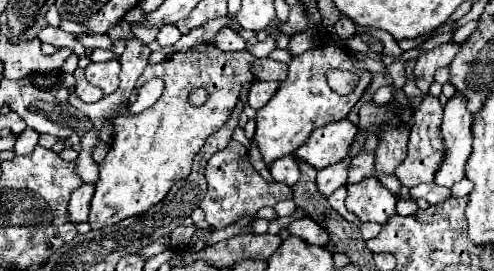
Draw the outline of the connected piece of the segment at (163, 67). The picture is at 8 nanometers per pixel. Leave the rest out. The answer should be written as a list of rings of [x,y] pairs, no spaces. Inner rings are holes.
[[[198,45],[192,51],[174,53],[162,63],[148,65],[144,69],[130,95],[130,105],[135,103],[136,91],[142,83],[154,75],[162,75],[166,89],[150,109],[138,115],[126,111],[112,119],[114,141],[108,155],[98,165],[100,175],[90,205],[88,223],[92,229],[98,231],[106,225],[142,215],[146,209],[160,203],[176,181],[190,175],[194,155],[204,147],[206,139],[228,121],[238,103],[242,85],[254,79],[250,71],[252,61],[254,57],[248,51],[226,53],[214,45]],[[196,87],[204,87],[210,93],[206,105],[202,107],[192,107],[188,103],[188,95]]]

